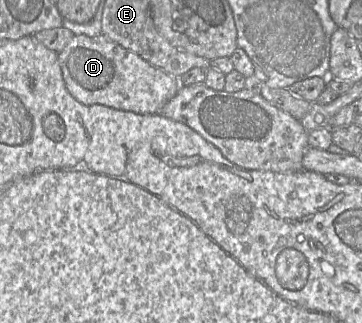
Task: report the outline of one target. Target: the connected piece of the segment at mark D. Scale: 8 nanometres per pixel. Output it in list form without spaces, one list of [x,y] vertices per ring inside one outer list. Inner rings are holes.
[[[103,34],[94,37],[75,35],[58,53],[58,61],[67,90],[77,101],[85,105],[104,105],[143,115],[159,114],[181,87],[178,78],[168,75],[162,69],[153,66],[138,54],[122,47]]]

